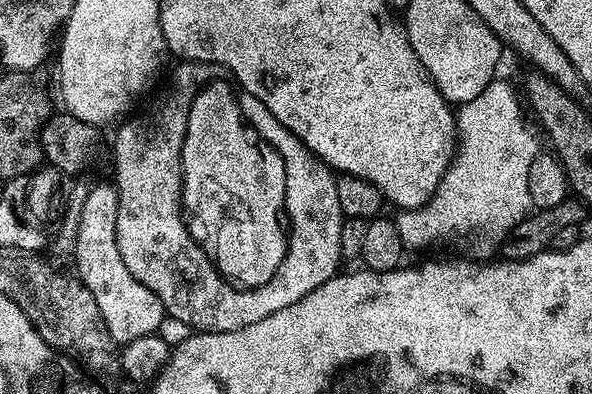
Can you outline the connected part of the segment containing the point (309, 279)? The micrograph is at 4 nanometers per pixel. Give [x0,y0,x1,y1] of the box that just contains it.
[113,61,345,333]

